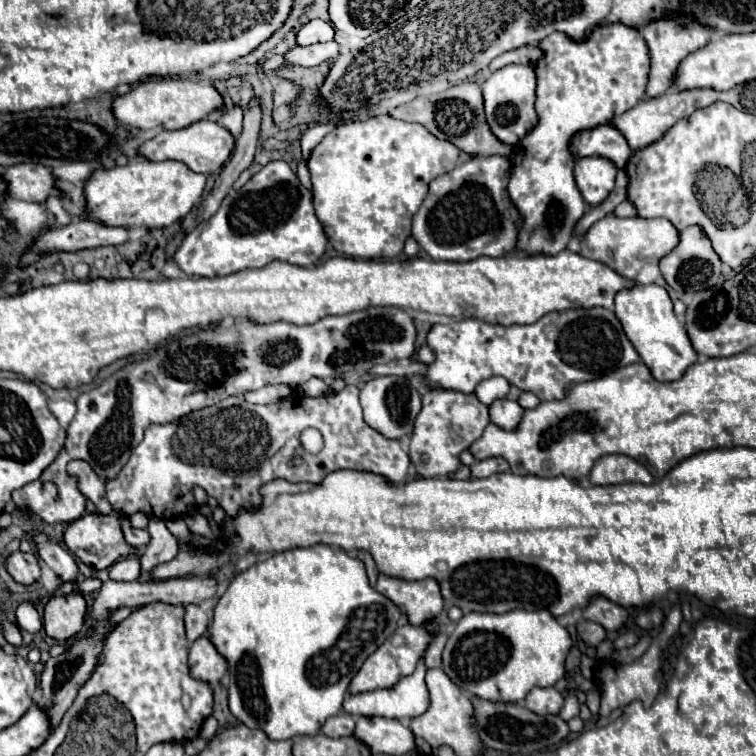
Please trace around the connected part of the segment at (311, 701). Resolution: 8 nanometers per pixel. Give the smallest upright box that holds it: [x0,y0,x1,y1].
[208,544,400,740]

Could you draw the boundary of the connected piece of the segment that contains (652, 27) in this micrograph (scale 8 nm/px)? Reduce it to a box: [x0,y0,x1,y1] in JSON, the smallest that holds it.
[642,14,714,98]

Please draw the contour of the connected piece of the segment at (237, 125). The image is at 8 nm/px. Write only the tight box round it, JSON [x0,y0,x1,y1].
[222,108,242,138]

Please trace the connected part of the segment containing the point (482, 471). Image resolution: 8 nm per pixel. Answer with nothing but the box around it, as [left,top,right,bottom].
[470,458,510,478]

